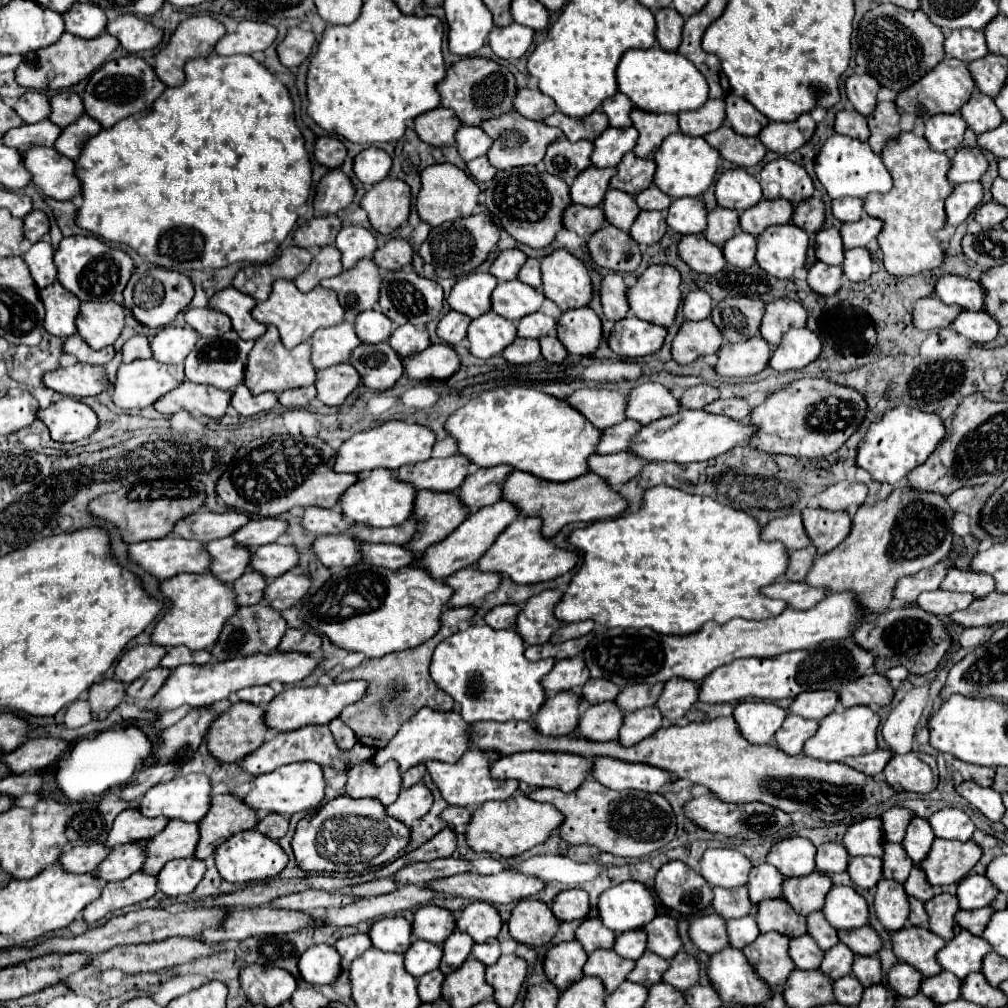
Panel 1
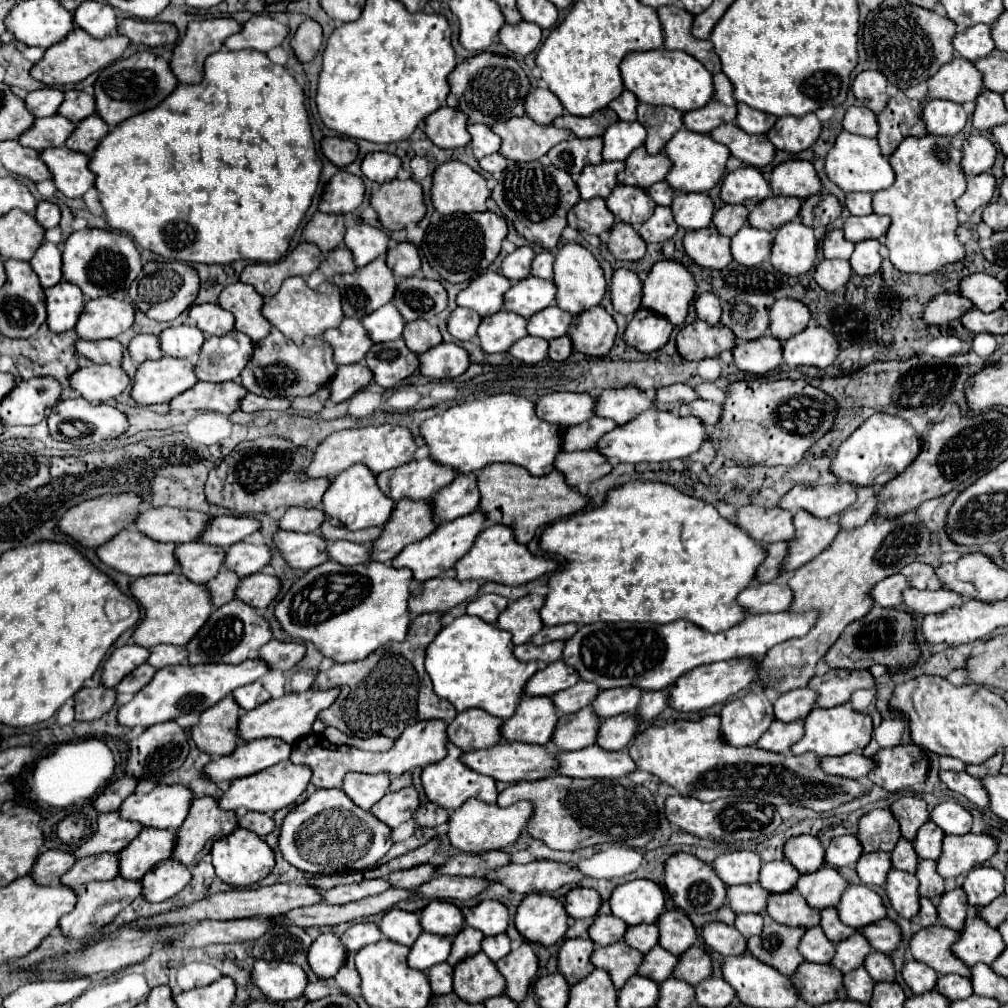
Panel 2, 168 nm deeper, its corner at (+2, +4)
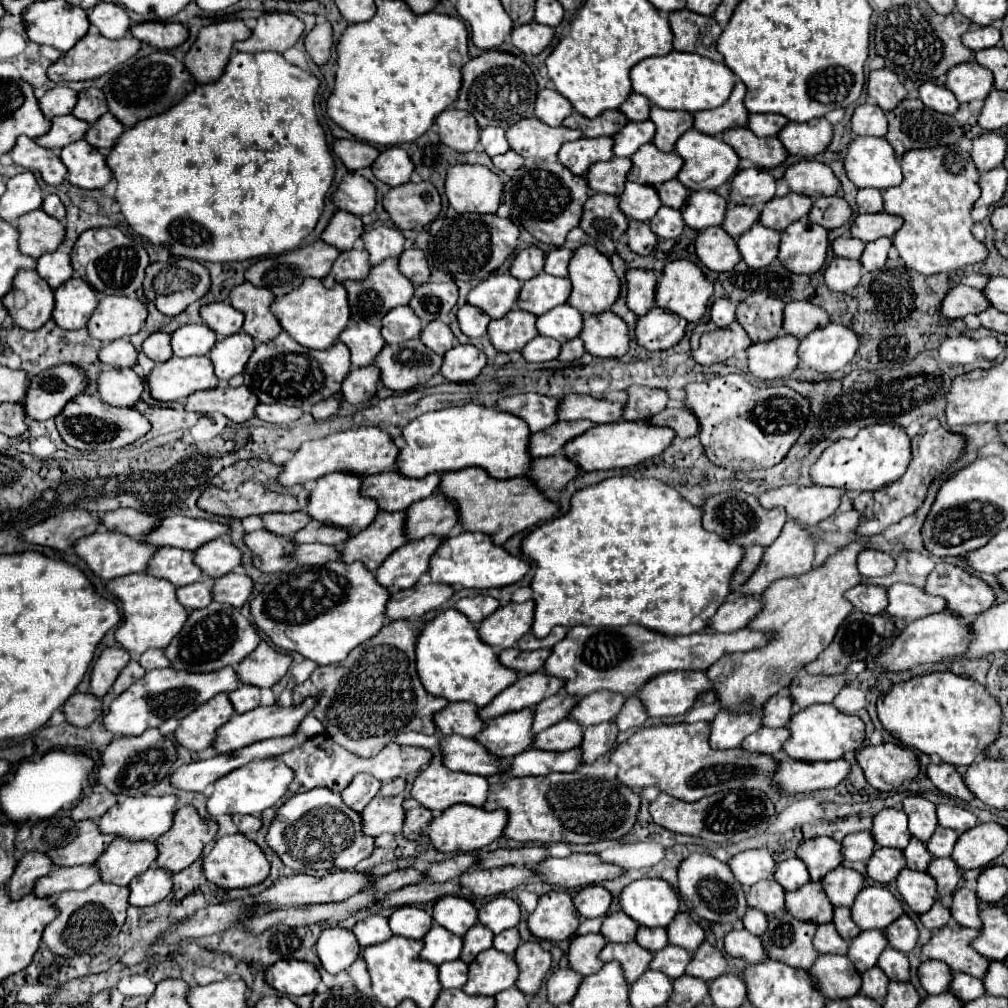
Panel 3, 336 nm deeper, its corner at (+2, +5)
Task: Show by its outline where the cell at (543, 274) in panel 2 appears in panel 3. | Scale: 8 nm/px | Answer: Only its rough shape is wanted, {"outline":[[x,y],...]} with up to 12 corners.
{"outline":[[556,248],[546,256],[544,272],[568,276],[572,250]]}

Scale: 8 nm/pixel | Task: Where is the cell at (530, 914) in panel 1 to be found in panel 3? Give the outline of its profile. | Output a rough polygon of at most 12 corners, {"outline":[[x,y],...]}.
{"outline":[[570,894],[540,896],[528,928],[542,940],[568,940],[580,914]]}

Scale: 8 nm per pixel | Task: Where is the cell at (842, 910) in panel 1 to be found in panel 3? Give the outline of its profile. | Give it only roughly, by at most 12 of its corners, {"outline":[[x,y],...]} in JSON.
{"outline":[[882,886],[864,888],[852,906],[862,930],[884,930],[902,902]]}

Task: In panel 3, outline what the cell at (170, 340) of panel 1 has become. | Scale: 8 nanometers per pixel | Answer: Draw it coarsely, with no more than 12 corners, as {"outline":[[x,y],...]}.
{"outline":[[206,324],[172,334],[176,356],[208,356],[216,334]]}

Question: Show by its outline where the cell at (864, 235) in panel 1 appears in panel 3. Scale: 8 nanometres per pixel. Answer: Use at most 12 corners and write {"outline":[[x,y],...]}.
{"outline":[[888,212],[858,214],[850,234],[862,242],[892,238],[902,226]]}

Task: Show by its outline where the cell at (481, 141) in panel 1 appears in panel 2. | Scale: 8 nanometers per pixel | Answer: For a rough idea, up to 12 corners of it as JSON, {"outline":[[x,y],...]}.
{"outline":[[468,125],[476,159],[500,149],[500,137],[486,125]]}

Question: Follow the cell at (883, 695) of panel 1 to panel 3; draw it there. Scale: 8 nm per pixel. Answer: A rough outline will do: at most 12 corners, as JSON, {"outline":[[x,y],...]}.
{"outline":[[798,674],[788,690],[800,708],[832,702],[844,676]]}

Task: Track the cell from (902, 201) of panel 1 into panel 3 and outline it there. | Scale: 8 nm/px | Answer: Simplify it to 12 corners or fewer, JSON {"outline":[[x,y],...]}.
{"outline":[[958,146],[908,150],[884,210],[932,276],[982,262],[980,172]]}

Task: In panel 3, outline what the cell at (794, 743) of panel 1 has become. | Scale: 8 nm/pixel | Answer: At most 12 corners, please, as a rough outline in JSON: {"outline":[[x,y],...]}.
{"outline":[[766,728],[750,734],[742,750],[774,756],[782,750],[786,728]]}

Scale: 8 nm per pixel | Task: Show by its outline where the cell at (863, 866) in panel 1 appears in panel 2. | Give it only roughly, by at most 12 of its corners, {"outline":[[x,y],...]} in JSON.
{"outline":[[864,853],[856,871],[866,885],[884,885],[890,855]]}

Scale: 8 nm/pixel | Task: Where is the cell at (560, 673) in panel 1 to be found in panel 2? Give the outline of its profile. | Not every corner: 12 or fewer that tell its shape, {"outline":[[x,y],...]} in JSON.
{"outline":[[562,659],[536,671],[526,695],[552,697],[576,685],[578,673]]}

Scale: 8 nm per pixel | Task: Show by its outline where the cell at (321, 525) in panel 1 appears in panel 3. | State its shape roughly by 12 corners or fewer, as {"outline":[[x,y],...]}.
{"outline":[[306,512],[264,514],[264,530],[288,538],[310,522]]}

